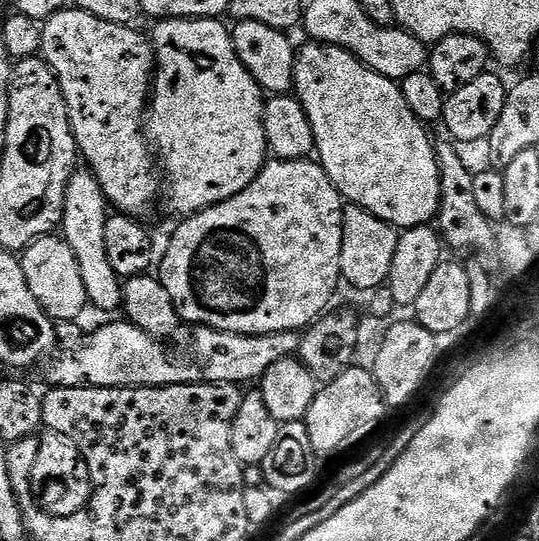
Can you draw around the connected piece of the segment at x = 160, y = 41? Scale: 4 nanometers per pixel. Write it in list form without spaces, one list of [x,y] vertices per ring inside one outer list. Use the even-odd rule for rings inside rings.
[[[218,18],[214,19],[161,19],[154,24],[155,32],[150,32],[151,45],[155,49],[155,78],[153,90],[149,100],[149,106],[145,112],[145,130],[148,140],[157,152],[158,162],[161,164],[162,174],[165,176],[165,183],[171,186],[171,192],[167,199],[171,202],[173,210],[179,217],[190,217],[241,193],[256,179],[259,171],[269,158],[267,149],[267,138],[265,137],[265,125],[263,124],[263,104],[265,92],[259,86],[254,77],[245,69],[245,65],[237,57],[235,46],[231,40],[231,33],[228,24],[223,24]]]

